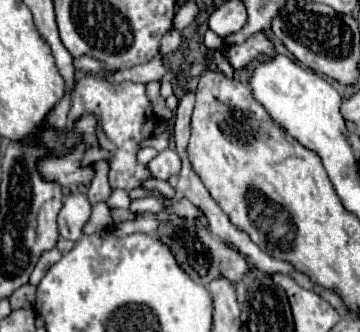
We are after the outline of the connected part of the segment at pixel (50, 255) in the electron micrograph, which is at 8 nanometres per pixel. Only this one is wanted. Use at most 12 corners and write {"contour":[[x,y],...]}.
{"contour":[[51,248],[41,254],[31,284],[39,284],[45,272],[61,260],[61,252]]}

